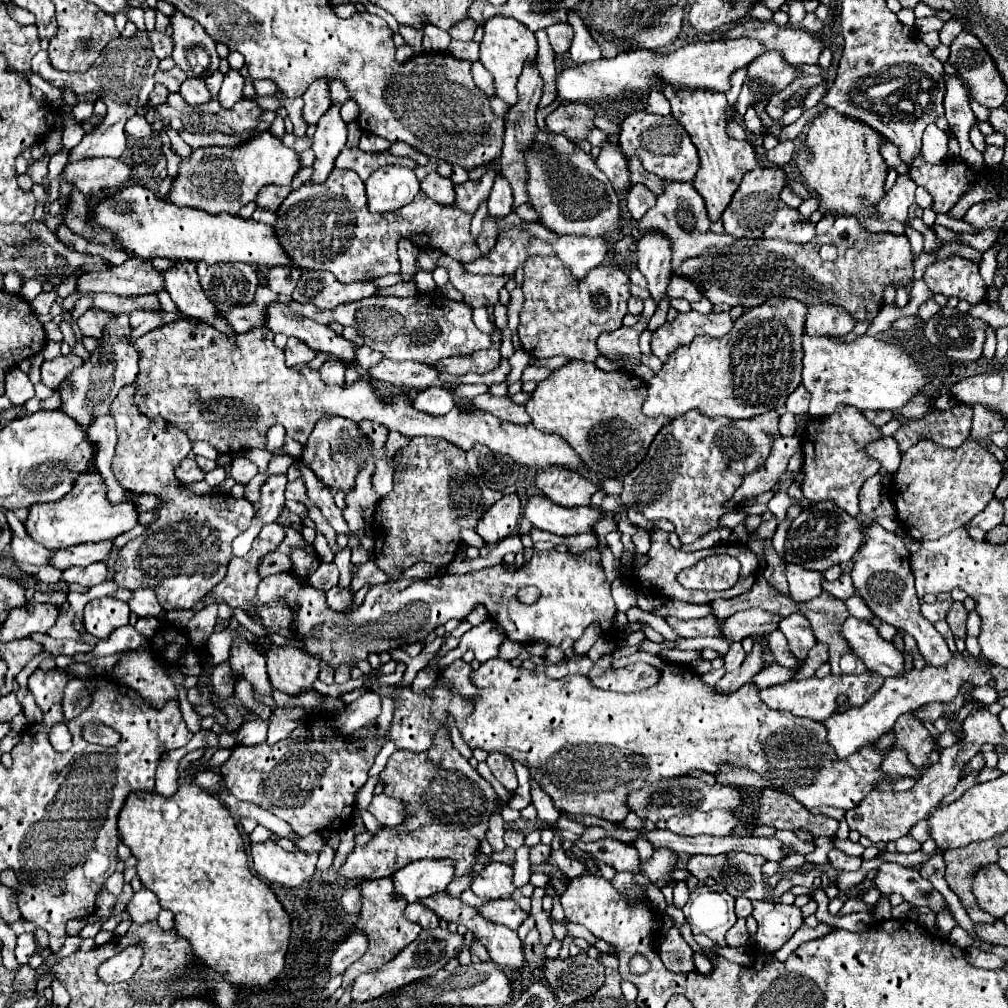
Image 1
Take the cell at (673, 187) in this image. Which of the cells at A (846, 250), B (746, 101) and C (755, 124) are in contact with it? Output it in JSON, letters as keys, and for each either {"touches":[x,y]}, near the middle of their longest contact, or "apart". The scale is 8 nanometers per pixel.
{"A":{"touches":[702,252]},"B":"apart","C":"apart"}

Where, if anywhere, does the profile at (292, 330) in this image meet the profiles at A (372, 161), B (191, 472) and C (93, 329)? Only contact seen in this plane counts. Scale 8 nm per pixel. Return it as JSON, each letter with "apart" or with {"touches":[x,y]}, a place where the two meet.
{"A":"apart","B":"apart","C":"apart"}

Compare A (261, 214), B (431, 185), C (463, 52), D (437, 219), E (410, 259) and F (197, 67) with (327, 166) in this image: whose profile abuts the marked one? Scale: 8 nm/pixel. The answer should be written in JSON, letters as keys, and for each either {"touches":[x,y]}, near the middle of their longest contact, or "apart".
{"A":"apart","B":"apart","C":"apart","D":{"touches":[325,180]},"E":"apart","F":"apart"}

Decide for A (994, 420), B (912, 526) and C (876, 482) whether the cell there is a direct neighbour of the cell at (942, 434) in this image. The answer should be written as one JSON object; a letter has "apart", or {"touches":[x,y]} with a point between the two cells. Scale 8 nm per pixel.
{"A":{"touches":[971,423]},"B":{"touches":[935,442]},"C":"apart"}

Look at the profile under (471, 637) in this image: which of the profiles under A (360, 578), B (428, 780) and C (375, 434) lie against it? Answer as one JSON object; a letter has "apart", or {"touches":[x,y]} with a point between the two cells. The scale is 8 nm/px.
{"A":"apart","B":"apart","C":"apart"}

